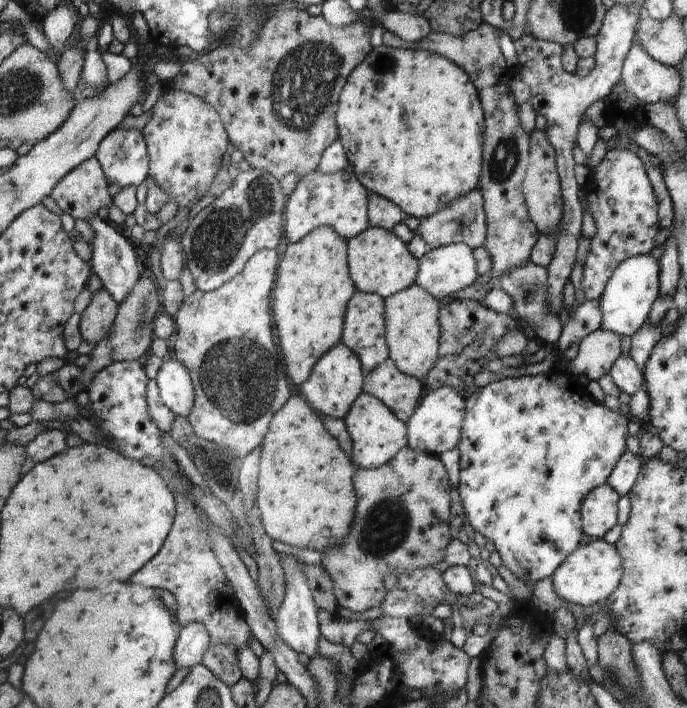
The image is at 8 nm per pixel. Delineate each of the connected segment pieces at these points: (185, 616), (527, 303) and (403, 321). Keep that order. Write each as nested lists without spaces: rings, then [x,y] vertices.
[[[180,494],[176,503],[178,514],[162,550],[134,575],[132,584],[168,590],[176,598],[176,616],[182,628],[186,624],[200,622],[206,627],[212,644],[228,644],[239,653],[240,648],[250,646],[250,635],[253,633],[235,588],[227,579],[213,548],[211,529],[201,516],[201,510],[186,496]]]
[[[528,260],[523,267],[512,268],[506,275],[497,279],[497,287],[510,293],[515,300],[516,315],[522,320],[526,320],[537,336],[540,336],[544,342],[550,344],[558,343],[561,338],[562,324],[560,318],[548,308],[548,275],[547,270]]]
[[[413,284],[396,295],[384,299],[385,339],[390,358],[408,376],[425,379],[438,360],[438,338],[442,338],[442,325],[438,324],[440,308],[427,289]]]

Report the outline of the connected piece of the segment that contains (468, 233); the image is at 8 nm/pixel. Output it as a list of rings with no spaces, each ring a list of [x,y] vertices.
[[[479,189],[468,192],[468,194],[452,200],[451,203],[443,211],[436,212],[435,215],[422,219],[421,224],[417,228],[417,233],[424,238],[431,249],[452,243],[464,243],[472,248],[483,246],[486,240],[487,226],[483,207],[484,197],[480,194]]]

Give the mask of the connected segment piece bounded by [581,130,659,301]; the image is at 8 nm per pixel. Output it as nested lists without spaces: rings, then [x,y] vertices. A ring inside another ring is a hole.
[[[618,130],[615,140],[619,143],[617,147],[608,149],[606,156],[601,160],[600,164],[594,168],[594,184],[592,190],[586,192],[588,195],[589,212],[592,214],[597,232],[591,238],[591,252],[583,263],[583,279],[581,282],[582,290],[584,291],[587,300],[599,299],[601,294],[610,280],[610,276],[614,274],[620,263],[624,260],[635,257],[636,254],[648,254],[654,248],[654,232],[658,228],[658,207],[659,202],[656,200],[654,185],[651,183],[649,176],[646,176],[644,164],[642,160],[628,150],[624,144],[628,144],[628,140],[620,140],[620,130]],[[606,224],[610,224],[616,230],[608,230]]]

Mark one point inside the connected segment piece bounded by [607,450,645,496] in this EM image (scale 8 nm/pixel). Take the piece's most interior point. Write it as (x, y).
(623, 477)

